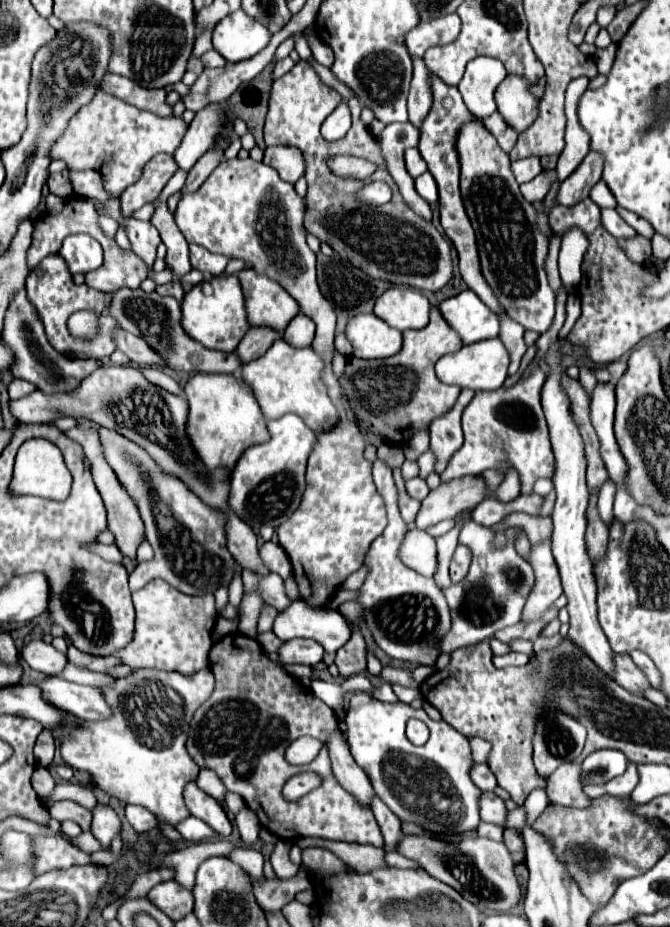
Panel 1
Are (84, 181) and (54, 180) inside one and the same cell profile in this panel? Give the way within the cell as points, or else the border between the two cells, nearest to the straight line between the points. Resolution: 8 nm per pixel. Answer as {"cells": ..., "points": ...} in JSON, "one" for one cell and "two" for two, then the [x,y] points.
{"cells":"two","points":[[70,170],[70,179],[71,184],[73,185],[75,196]]}

